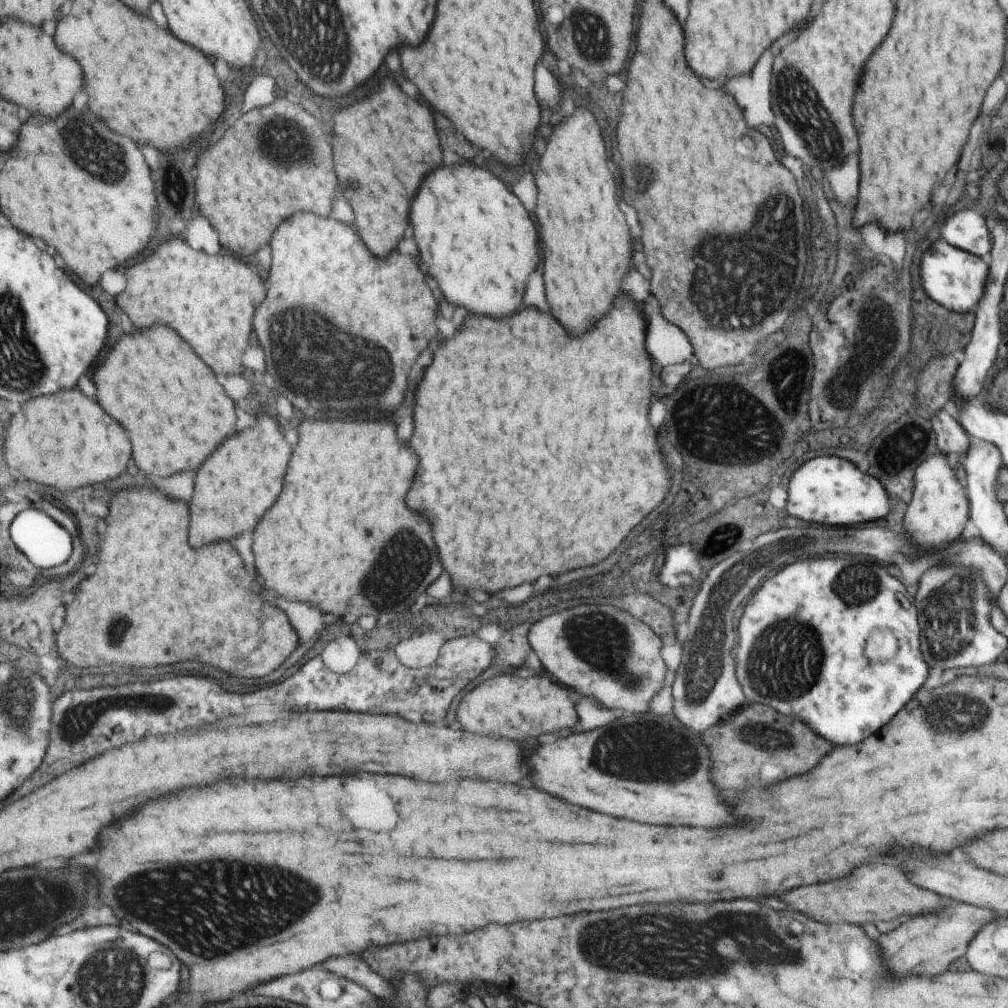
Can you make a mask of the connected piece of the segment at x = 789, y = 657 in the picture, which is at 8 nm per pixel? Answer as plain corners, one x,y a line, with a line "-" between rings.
846,556
846,558
810,558
810,560
794,562
786,568
782,568
771,578
764,579
761,586
755,589
746,600
740,624
736,628
735,640
738,648
738,656
735,656
736,678
748,702
762,702
762,704
776,708
780,714
796,716
796,718
804,720
804,724
808,724
812,730
816,730
818,736
832,742
834,746
850,746
850,744
862,742
870,734
878,732
884,724
888,724
900,712
900,708
904,708
908,704
908,700
915,696
921,690
922,684
926,682
929,666
923,660
920,652
921,632
917,614
914,598
908,596
906,588
896,578
892,578
880,564
876,564
872,560
866,560
862,556
858,556
858,558

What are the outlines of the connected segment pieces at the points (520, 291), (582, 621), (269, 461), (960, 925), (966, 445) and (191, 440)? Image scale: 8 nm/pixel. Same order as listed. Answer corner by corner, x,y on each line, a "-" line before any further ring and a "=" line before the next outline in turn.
452,166
432,172
428,184
424,184
424,192
420,192
420,200
416,200
416,224
412,224
412,230
426,272
436,278
438,288
450,304
492,318
506,318
522,308
526,280
538,268
540,260
538,236
520,200
488,170
=
580,606
552,614
532,625
532,650
538,655
543,668
556,682
571,691
598,700
608,710
622,710
624,714
644,714
648,712
652,696
664,688
666,664
660,660
658,636
644,626
641,620
615,606
=
264,416
256,430
242,432
228,440
198,474
196,498
192,500
192,546
204,548
256,530
260,520
264,520
282,496
290,462
292,446
276,418
=
953,902
942,912
905,919
895,930
882,933
876,942
880,944
882,956
888,962
886,966
890,966
896,976
944,974
949,970
949,964
966,955
968,944
971,944
975,934
996,917
1004,915
974,905
=
948,408
940,409
931,418
934,432
936,433
937,446
941,454
950,458
959,465
962,456
966,455
971,447
969,436
963,425
953,416
=
170,326
144,330
136,334
136,338
126,336
114,348
106,364
98,368
96,380
100,386
100,404
104,404
106,412
116,416
116,420
132,432
136,462
150,476
174,476
178,472
198,470
224,444
224,440
238,430
236,402
226,394
226,388
218,382
214,370

